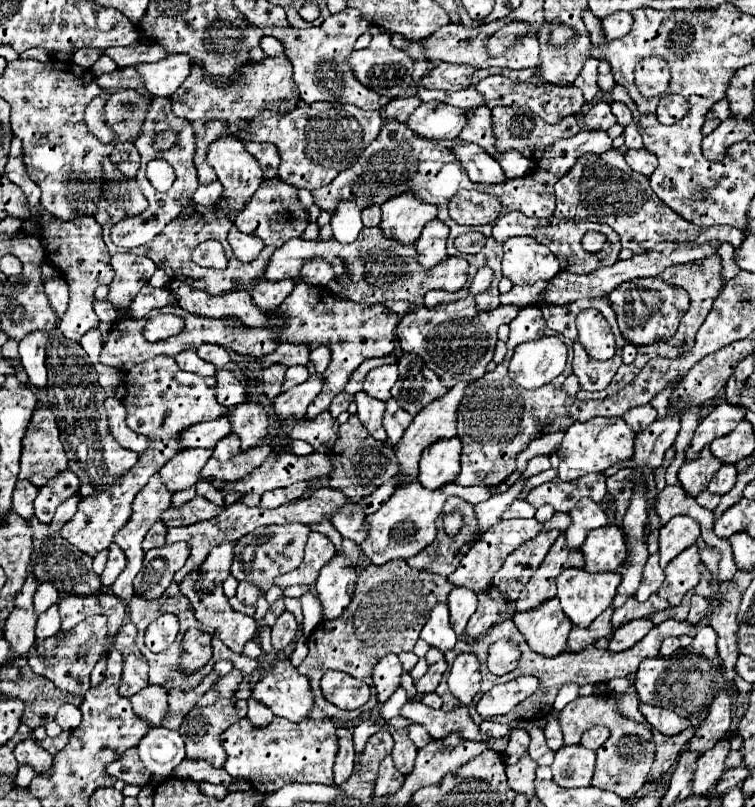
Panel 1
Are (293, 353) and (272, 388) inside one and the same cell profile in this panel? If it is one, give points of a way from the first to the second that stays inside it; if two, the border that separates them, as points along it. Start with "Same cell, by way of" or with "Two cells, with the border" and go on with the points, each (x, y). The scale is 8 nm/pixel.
Two cells, with the border (259, 370), (268, 368), (269, 366), (273, 366), (273, 364), (280, 364), (287, 367)

